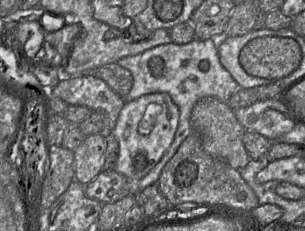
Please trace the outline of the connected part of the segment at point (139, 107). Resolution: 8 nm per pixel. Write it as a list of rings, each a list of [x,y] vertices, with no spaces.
[[[168,93],[146,94],[125,102],[112,134],[119,142],[116,170],[138,183],[161,160],[174,140],[179,124],[178,106]]]

